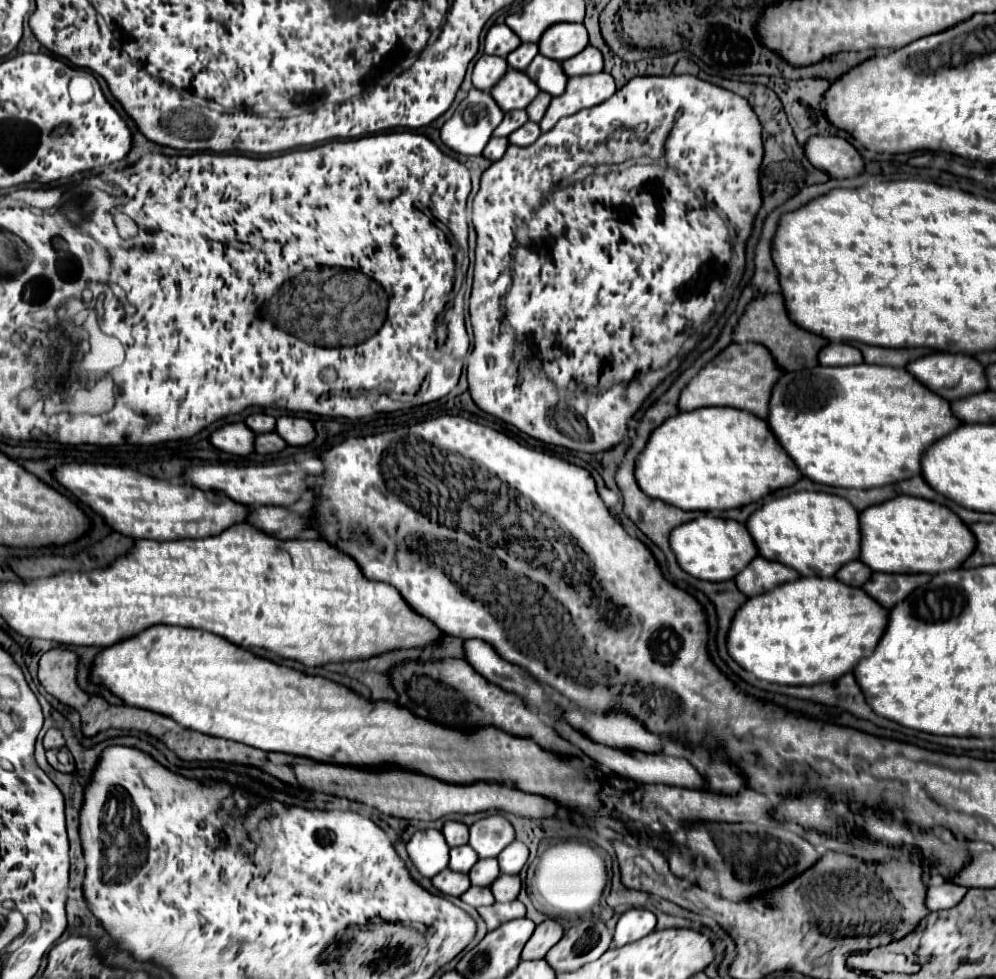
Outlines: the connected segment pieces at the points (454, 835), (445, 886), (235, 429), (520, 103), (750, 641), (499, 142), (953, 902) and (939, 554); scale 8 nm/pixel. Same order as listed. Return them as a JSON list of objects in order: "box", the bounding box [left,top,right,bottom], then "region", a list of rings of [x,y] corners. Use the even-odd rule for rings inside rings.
[{"box":[443,822,469,848],"region":[[[445,822],[443,836],[445,836],[449,848],[457,848],[457,846],[467,844],[467,840],[469,840],[469,828],[465,824],[461,824],[461,822]]]},{"box":[433,868,469,896],"region":[[[445,868],[443,872],[439,872],[433,880],[433,886],[437,890],[441,890],[447,896],[461,896],[465,890],[469,890],[469,876],[461,874],[461,872],[451,872],[449,868]]]},{"box":[209,422,255,456],"region":[[[233,422],[233,424],[225,424],[217,428],[209,436],[209,442],[223,452],[247,456],[253,452],[253,438],[255,434],[249,432],[249,428],[245,428],[243,422]]]},{"box":[491,68,537,112],"region":[[[509,68],[507,74],[491,90],[493,100],[503,112],[527,108],[537,94],[537,84],[525,72],[517,72],[513,68]]]},{"box":[727,578,887,686],"region":[[[797,578],[749,598],[735,612],[727,632],[727,652],[743,670],[759,680],[787,686],[821,684],[851,672],[853,664],[869,656],[885,630],[885,622],[887,610],[861,592],[861,588],[847,586],[833,578]]]},{"box":[483,138,509,162],"region":[[[491,138],[489,144],[483,150],[483,156],[495,162],[495,160],[499,160],[505,154],[507,146],[509,146],[509,140],[507,138]]]},{"box":[925,884,967,912],"region":[[[931,884],[927,888],[927,896],[925,896],[925,906],[929,908],[929,912],[939,912],[939,910],[947,910],[957,906],[963,896],[965,896],[967,888],[965,886],[957,886],[957,884]]]},{"box":[859,496,975,574],"region":[[[895,496],[891,500],[885,500],[881,504],[869,506],[859,514],[859,526],[861,526],[861,550],[859,560],[869,566],[873,572],[889,572],[889,574],[939,574],[945,570],[953,570],[961,566],[961,560],[969,556],[975,548],[975,540],[969,532],[969,528],[945,506],[935,504],[925,498],[915,496]]]}]

